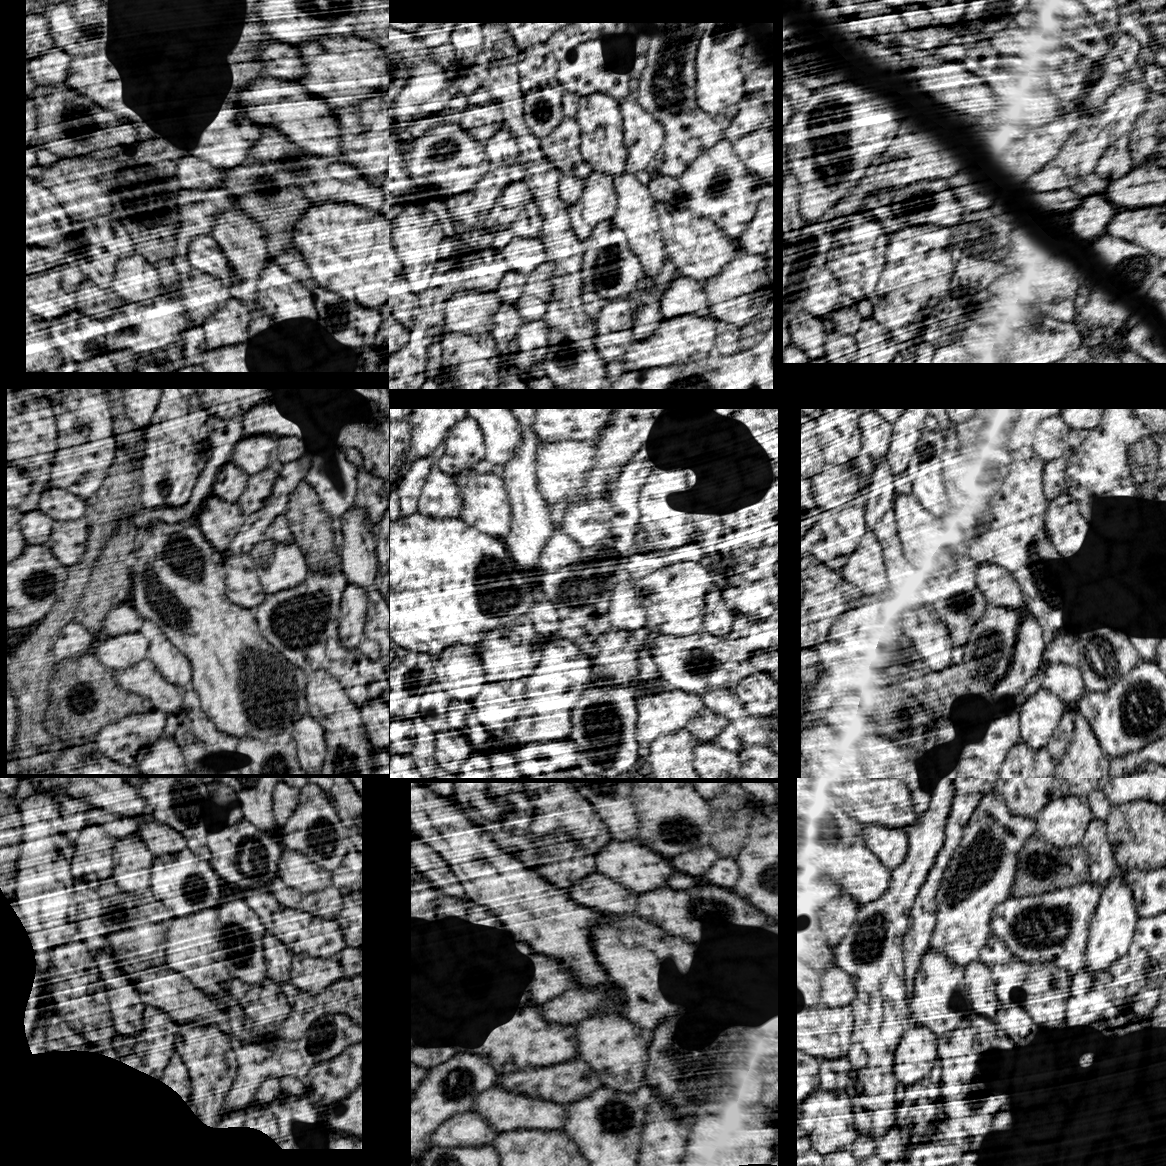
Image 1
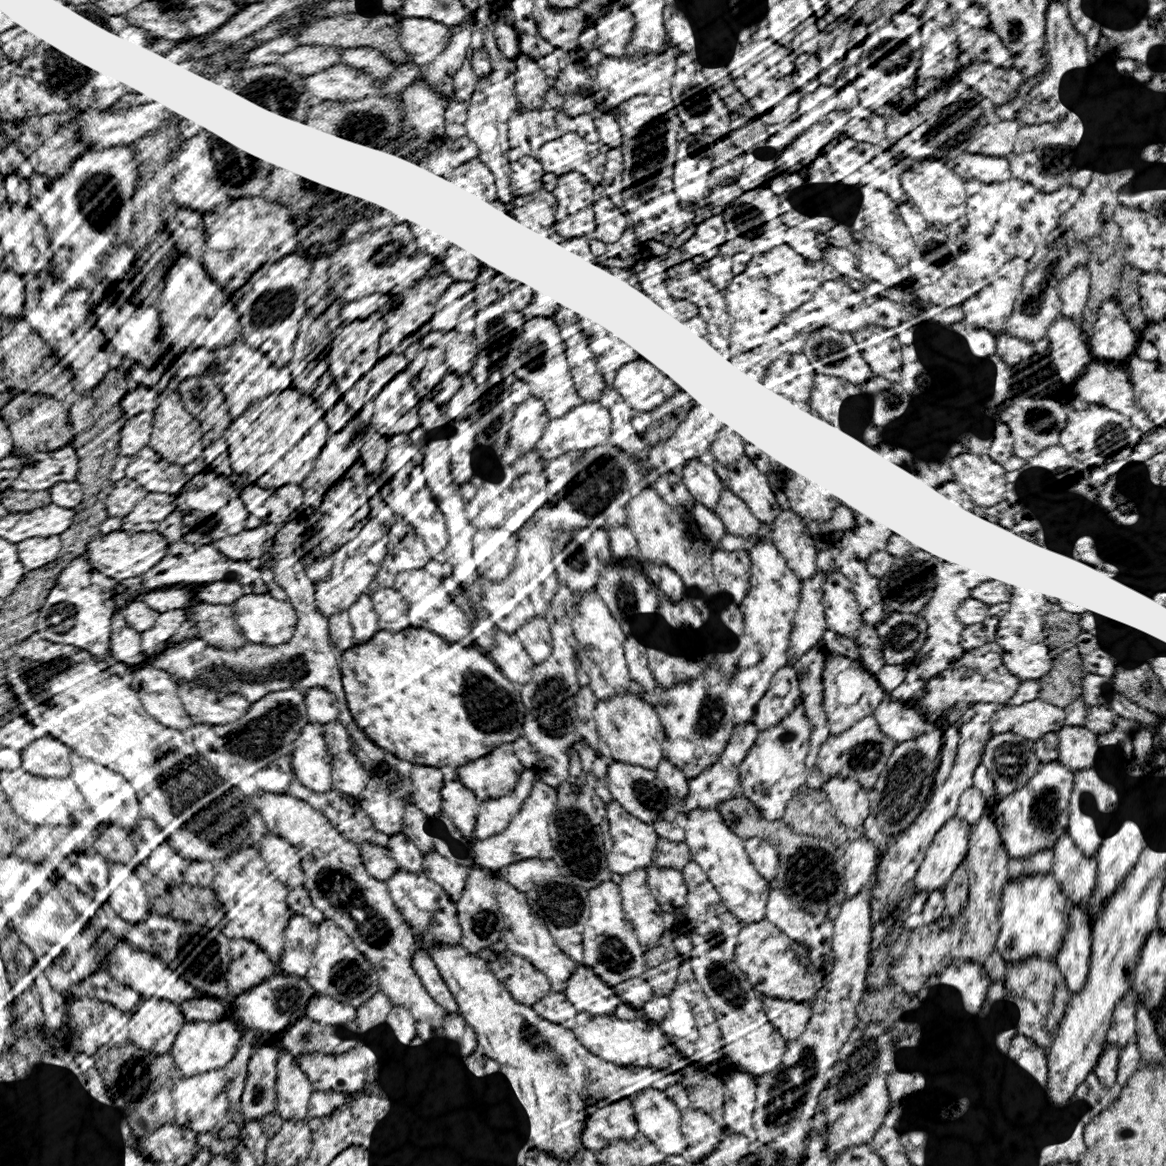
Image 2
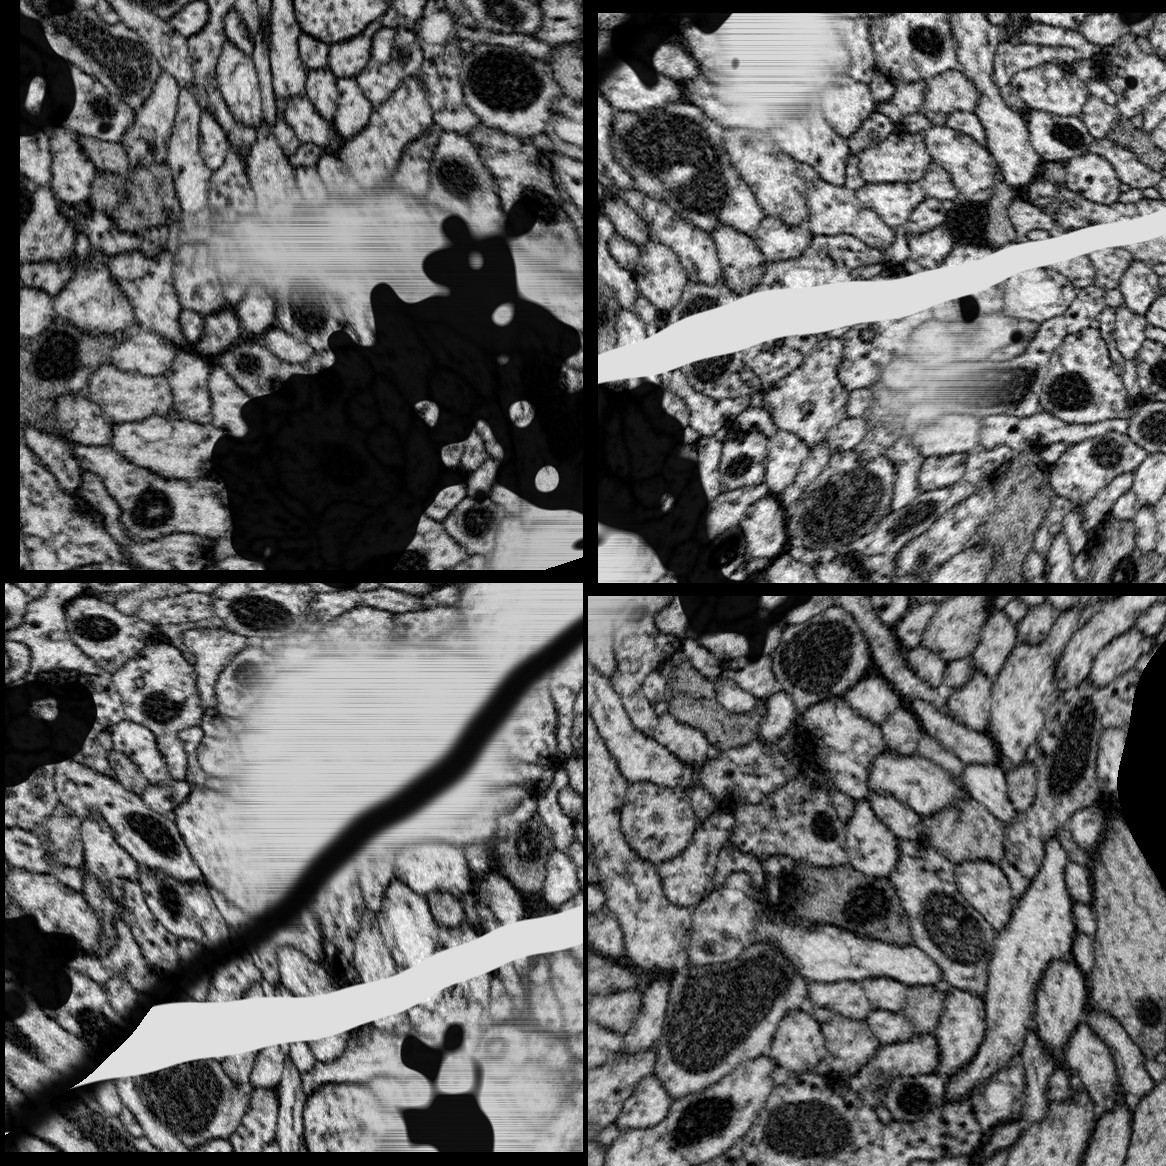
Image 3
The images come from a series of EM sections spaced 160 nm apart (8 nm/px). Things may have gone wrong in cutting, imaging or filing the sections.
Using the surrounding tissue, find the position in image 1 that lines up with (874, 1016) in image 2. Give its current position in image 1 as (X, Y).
(976, 843)

